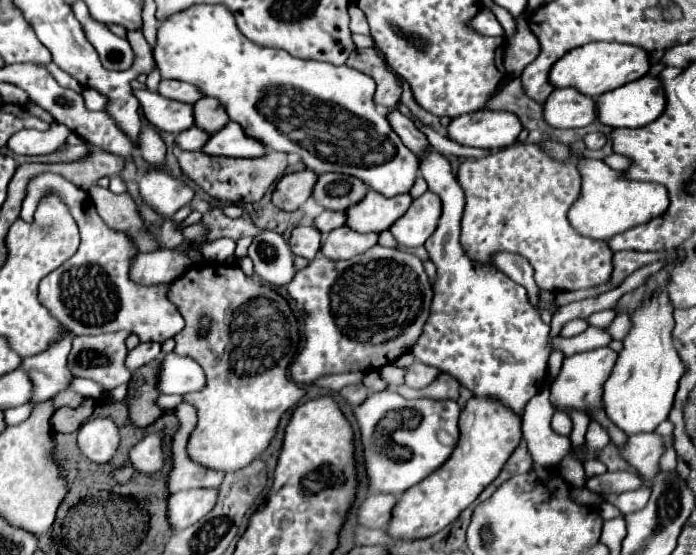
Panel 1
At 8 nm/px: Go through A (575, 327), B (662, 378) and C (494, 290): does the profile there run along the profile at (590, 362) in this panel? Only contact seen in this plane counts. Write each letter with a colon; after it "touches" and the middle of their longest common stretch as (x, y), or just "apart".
A: apart
B: touches (607, 379)
C: touches (586, 350)

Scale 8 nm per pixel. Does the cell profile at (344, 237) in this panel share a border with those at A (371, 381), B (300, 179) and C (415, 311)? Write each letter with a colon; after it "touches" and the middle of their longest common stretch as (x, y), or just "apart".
A: apart
B: apart
C: touches (348, 258)

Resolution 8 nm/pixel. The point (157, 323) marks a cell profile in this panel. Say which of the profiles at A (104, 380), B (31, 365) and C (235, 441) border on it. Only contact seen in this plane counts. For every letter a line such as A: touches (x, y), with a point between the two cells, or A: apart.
A: touches (103, 333)
B: touches (69, 330)
C: touches (176, 309)

